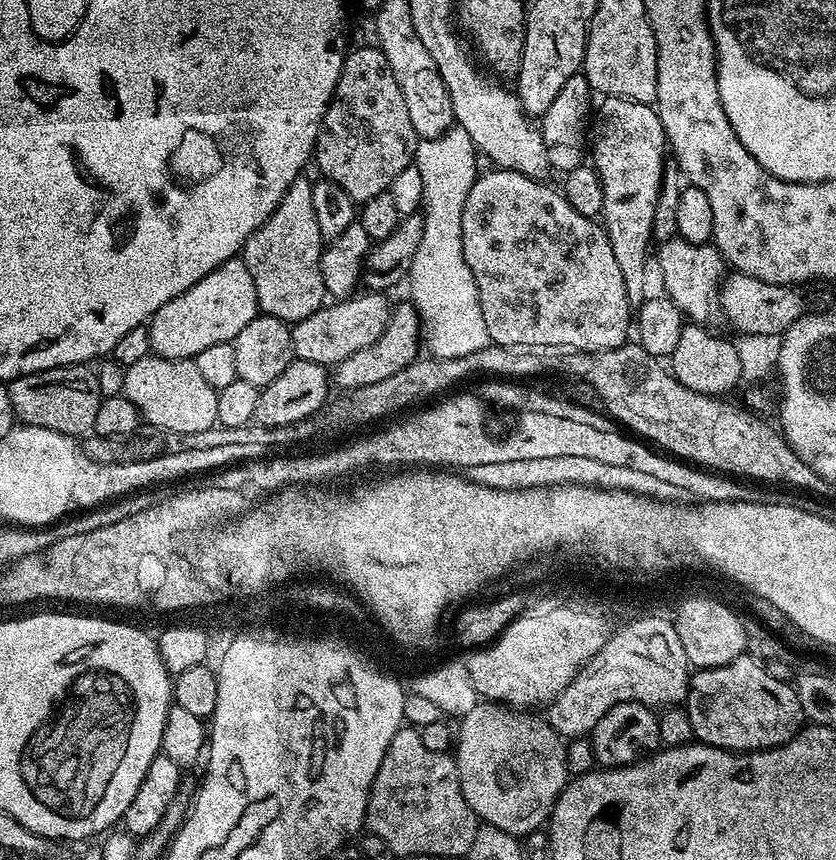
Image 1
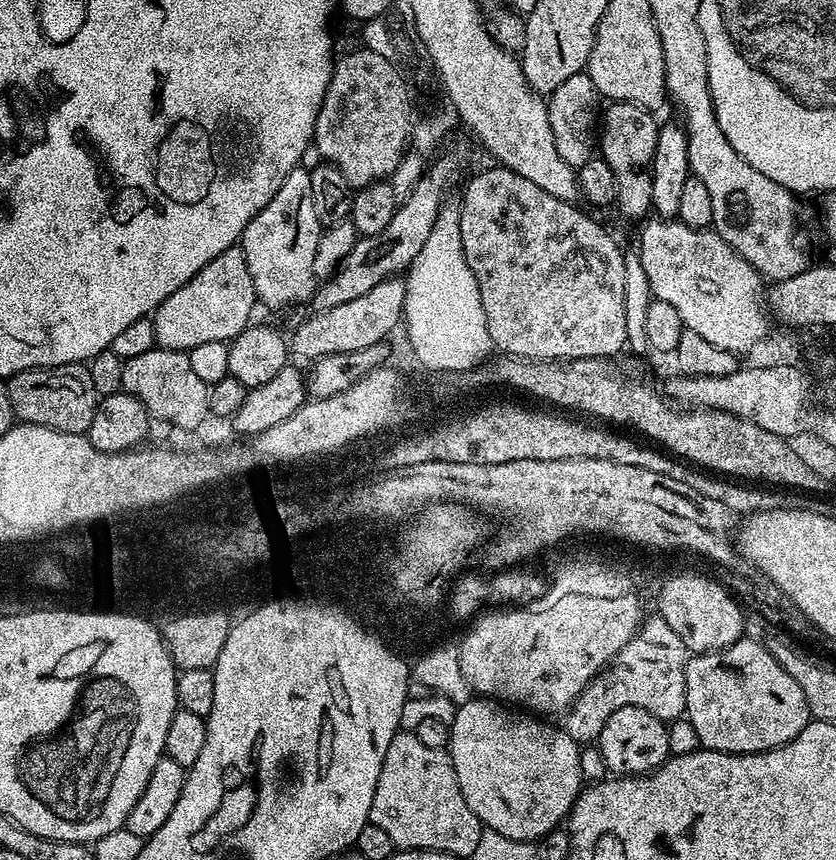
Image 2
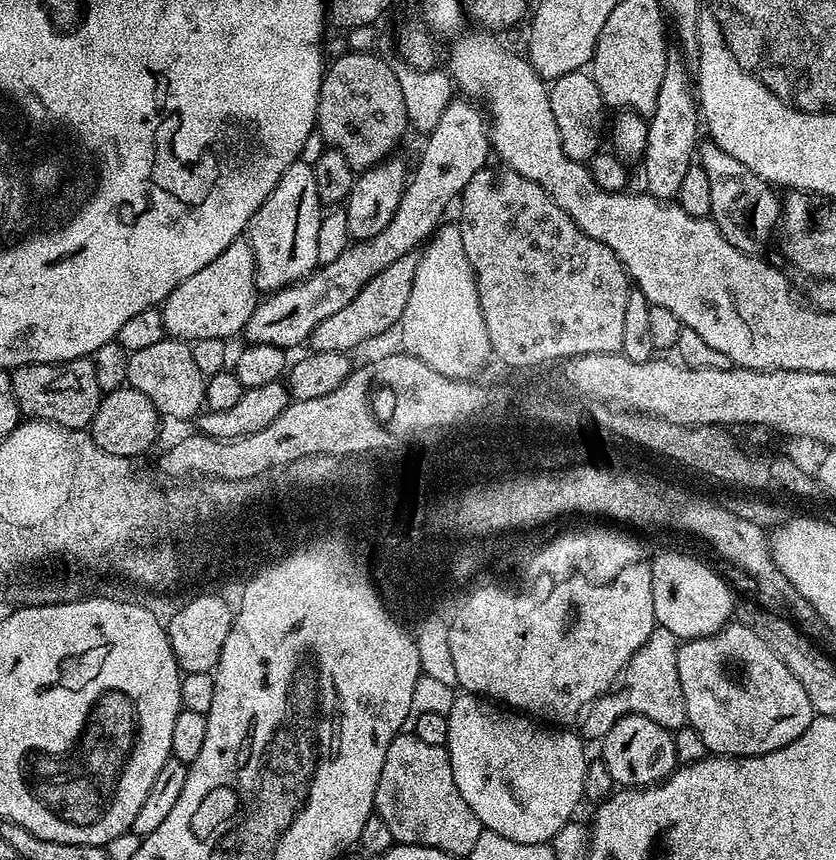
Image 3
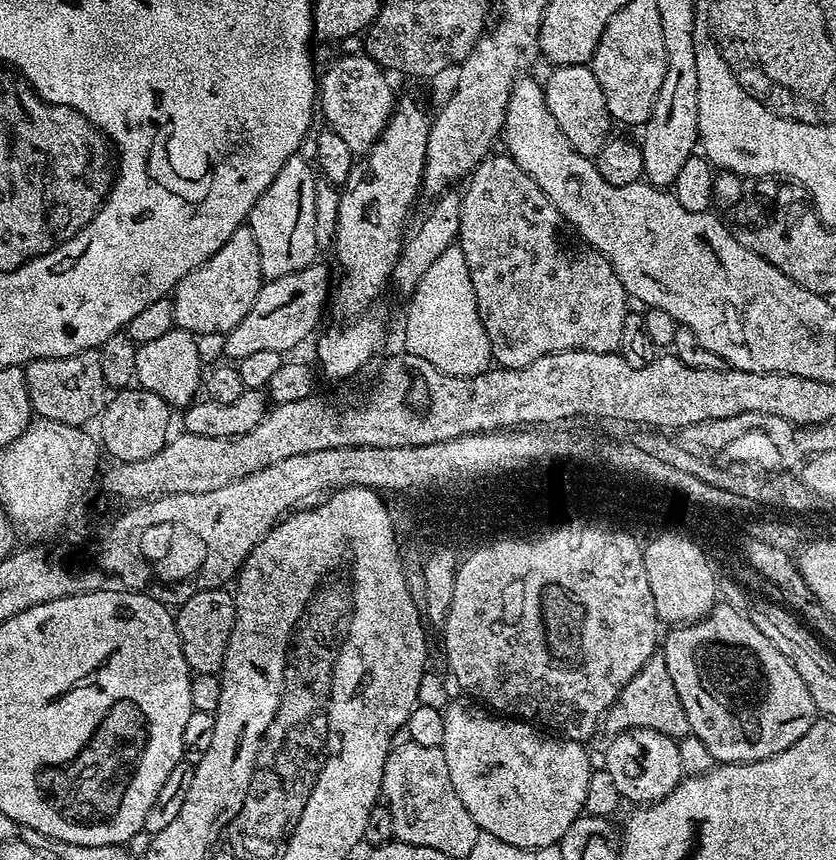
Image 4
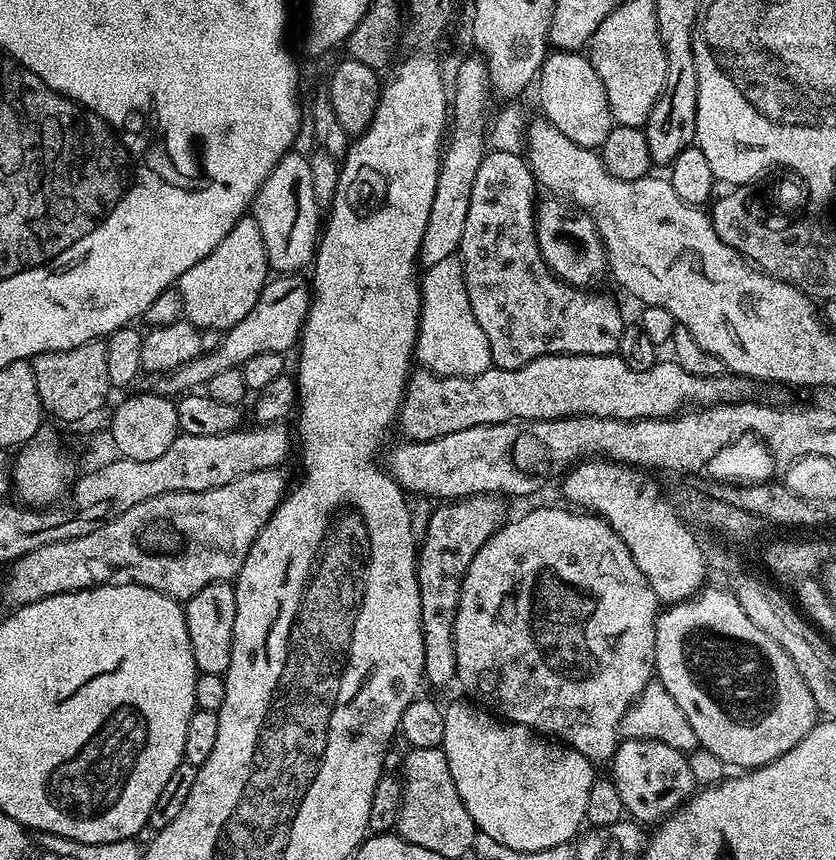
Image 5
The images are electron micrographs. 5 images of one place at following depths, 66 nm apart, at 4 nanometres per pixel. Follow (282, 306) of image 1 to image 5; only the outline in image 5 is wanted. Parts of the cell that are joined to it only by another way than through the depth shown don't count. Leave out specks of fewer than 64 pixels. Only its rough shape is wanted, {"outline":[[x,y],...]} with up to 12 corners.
{"outline":[[287,152],[252,199],[268,267],[313,263],[322,228],[310,160]]}

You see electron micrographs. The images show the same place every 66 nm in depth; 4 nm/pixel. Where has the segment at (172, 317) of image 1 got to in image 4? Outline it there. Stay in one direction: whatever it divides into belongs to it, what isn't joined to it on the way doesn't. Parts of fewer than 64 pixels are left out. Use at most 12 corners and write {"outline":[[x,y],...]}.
{"outline":[[241,226],[176,283],[176,327],[234,330],[261,283],[258,242]]}

